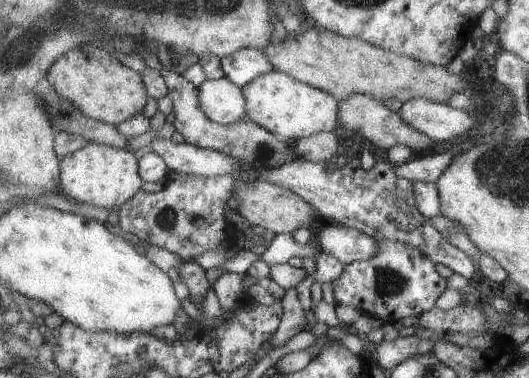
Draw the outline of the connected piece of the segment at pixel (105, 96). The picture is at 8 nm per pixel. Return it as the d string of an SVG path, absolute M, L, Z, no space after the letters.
M90 43L62 54L50 68L47 81L60 96L72 100L85 116L110 125L142 114L149 97L142 73L122 64L108 50Z

